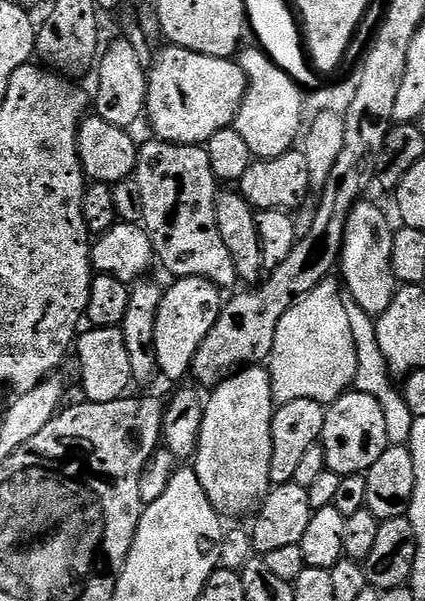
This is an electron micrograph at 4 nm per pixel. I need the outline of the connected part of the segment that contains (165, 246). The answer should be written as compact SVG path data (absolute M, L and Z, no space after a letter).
M150 138L150 141L148 141L146 145L143 143L141 147L139 147L138 164L134 167L133 179L137 180L138 185L140 186L140 199L144 202L141 223L144 225L146 233L150 235L150 241L154 247L154 255L157 263L159 265L162 263L163 266L171 272L171 277L174 278L181 278L183 276L199 276L205 280L211 280L213 284L217 284L219 289L222 290L227 290L226 288L232 287L233 284L237 285L239 283L239 279L236 268L233 265L232 256L229 254L227 247L224 246L223 239L220 238L220 232L216 226L216 206L220 188L215 181L214 171L210 165L210 159L208 158L205 147L197 144L169 144L166 140Z

